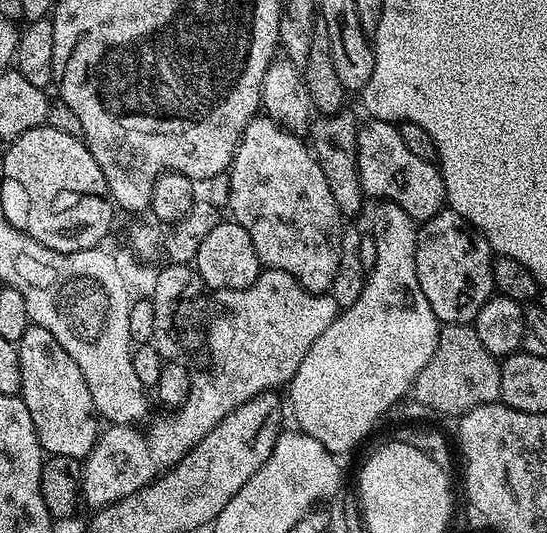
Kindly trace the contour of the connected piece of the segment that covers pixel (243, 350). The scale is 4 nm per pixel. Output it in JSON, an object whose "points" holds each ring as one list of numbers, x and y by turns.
{"points":[[265,269,246,289,215,289,209,296,209,318,205,326,188,342,184,342,186,354,194,353,193,365,188,366,190,391,184,402,172,410,173,417,161,417,148,422,149,430,144,433,137,425,109,425,100,430,97,444,81,467,80,500,89,511,102,509,115,503,143,486,149,484,162,471,174,465,189,454,203,438,235,407,247,403,260,393,280,390,288,386,289,380,299,371,303,355,331,327,339,312,335,299,329,293,309,293,294,279,278,269]]}

